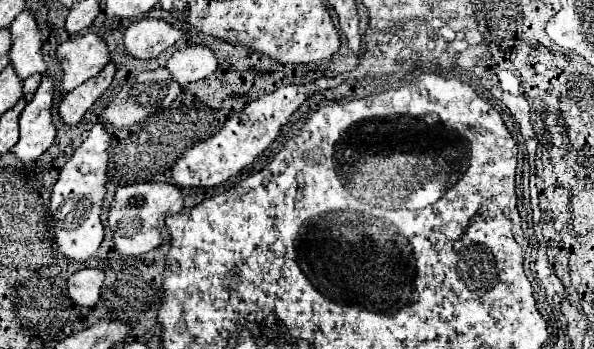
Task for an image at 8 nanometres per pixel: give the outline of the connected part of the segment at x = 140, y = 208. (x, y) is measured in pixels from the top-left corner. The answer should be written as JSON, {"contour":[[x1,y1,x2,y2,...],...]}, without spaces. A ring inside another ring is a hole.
{"contour":[[132,183,118,187,114,201,108,209,108,227,112,231,114,249,120,255,142,255,162,243,160,225,170,213,178,213,184,207,182,193,172,183]]}

